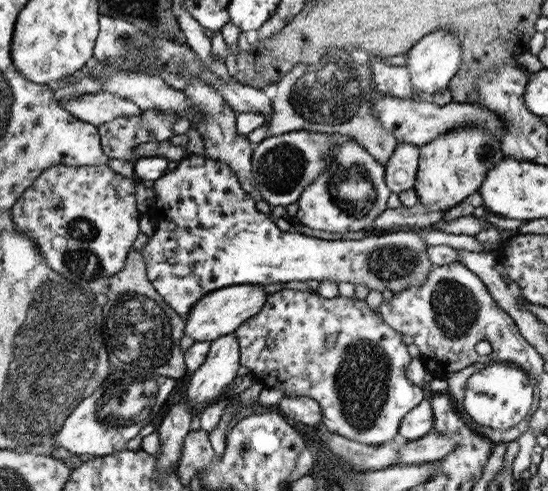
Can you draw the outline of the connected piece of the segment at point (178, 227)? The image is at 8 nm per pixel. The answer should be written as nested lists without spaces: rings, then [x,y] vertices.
[[[188,155],[179,164],[158,180],[152,187],[154,195],[163,202],[163,219],[157,221],[154,234],[142,249],[147,264],[148,279],[164,300],[182,318],[186,318],[204,295],[222,287],[289,281],[349,281],[355,285],[365,285],[373,291],[390,289],[394,294],[412,285],[423,285],[434,264],[428,256],[428,245],[419,235],[409,229],[395,232],[380,232],[359,240],[324,240],[310,237],[297,231],[281,231],[271,215],[257,211],[256,202],[241,189],[233,170],[203,155]]]

